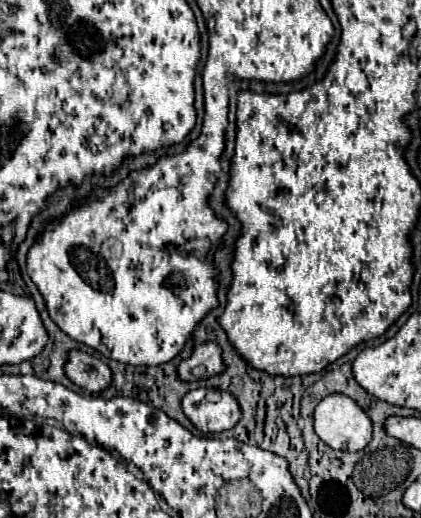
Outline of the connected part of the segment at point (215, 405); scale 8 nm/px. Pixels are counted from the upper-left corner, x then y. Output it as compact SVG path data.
M190 390L182 398L182 410L188 420L204 434L224 432L240 420L240 406L236 398L222 390Z

